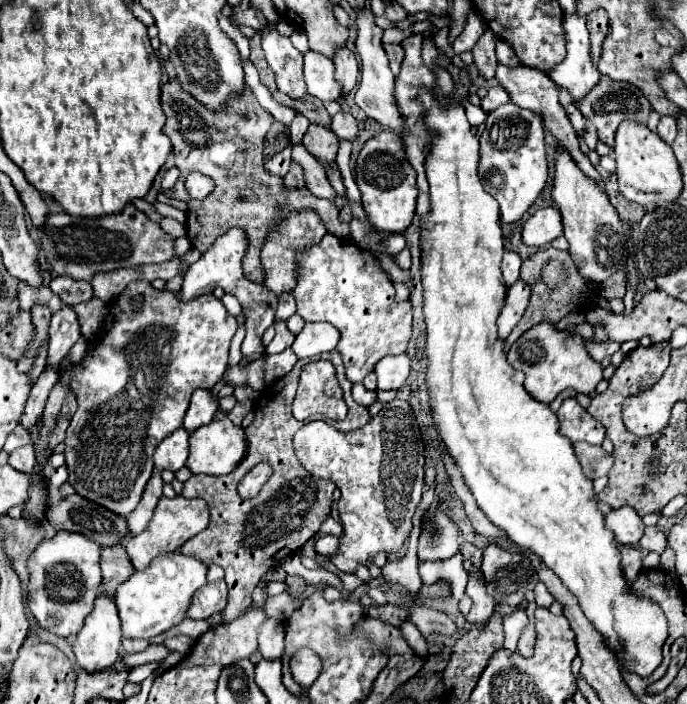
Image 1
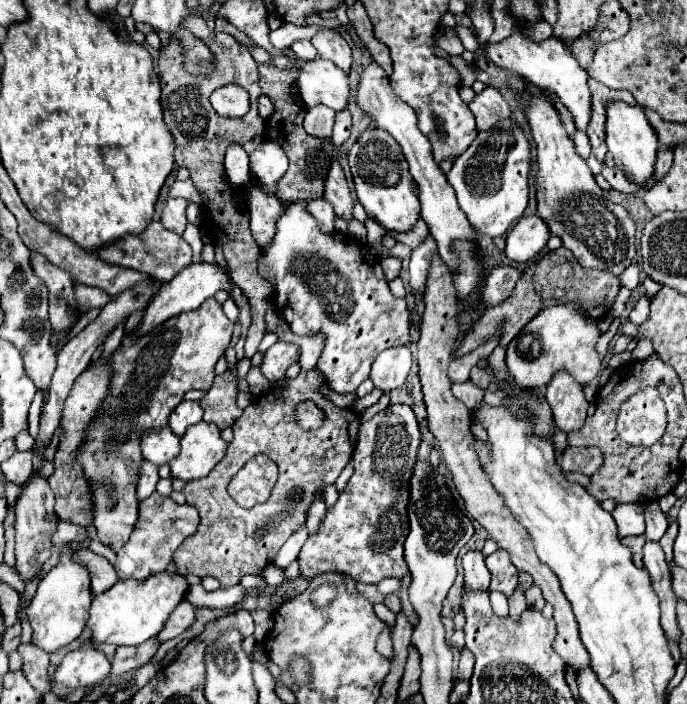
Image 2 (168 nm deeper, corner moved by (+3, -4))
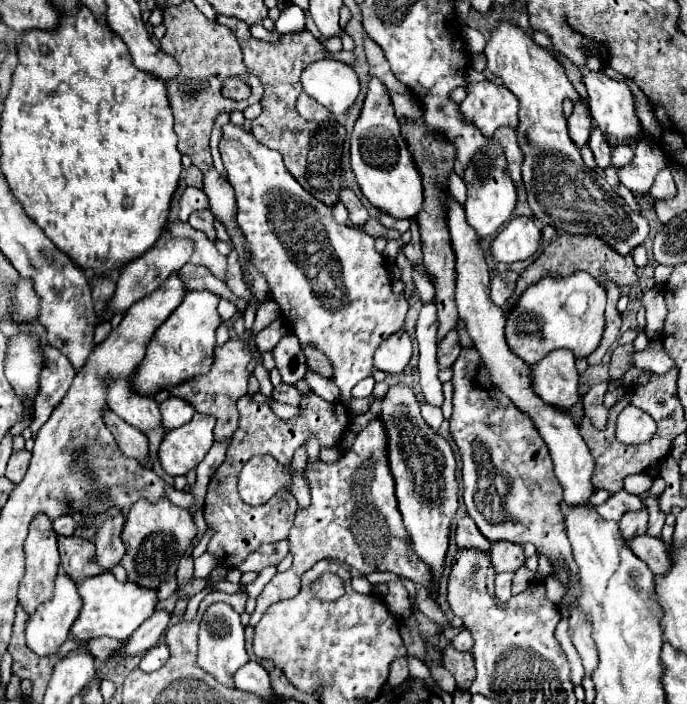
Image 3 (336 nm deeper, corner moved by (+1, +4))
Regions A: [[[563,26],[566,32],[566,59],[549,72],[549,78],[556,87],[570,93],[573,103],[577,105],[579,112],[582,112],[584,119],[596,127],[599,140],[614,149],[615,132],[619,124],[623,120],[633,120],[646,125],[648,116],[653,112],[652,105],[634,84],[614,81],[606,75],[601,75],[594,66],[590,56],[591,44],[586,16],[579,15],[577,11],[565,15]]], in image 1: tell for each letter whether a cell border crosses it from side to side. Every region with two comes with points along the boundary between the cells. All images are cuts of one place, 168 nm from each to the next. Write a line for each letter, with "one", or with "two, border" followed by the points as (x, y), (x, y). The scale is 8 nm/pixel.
A: two, border (601, 75), (587, 93), (574, 102)

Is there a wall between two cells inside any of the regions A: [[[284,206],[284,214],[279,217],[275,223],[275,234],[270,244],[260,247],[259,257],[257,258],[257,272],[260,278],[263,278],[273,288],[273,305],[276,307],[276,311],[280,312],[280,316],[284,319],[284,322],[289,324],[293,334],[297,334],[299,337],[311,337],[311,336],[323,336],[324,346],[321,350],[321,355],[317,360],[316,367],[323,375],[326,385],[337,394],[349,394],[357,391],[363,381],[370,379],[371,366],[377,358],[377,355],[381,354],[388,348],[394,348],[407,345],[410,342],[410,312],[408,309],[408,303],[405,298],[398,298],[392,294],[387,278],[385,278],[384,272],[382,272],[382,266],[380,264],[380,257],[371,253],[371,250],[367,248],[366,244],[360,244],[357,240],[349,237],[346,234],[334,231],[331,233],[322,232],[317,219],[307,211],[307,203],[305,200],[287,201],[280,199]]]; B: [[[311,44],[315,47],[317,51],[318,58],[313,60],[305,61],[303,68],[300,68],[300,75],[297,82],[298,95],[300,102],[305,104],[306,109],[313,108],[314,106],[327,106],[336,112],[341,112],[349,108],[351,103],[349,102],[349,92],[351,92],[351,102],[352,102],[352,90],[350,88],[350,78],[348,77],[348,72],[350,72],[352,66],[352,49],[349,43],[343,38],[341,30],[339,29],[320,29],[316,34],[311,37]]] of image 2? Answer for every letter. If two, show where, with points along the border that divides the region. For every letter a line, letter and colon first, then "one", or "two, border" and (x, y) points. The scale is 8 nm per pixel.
A: one
B: two, border (318, 58), (332, 61), (347, 73)

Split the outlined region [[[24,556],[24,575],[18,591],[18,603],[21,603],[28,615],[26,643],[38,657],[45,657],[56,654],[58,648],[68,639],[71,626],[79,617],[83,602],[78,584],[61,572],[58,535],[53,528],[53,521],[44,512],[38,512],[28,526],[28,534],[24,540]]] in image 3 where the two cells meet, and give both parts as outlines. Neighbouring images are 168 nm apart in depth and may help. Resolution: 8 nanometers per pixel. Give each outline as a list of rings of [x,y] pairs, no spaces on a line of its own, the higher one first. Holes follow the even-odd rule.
[[[38,512],[28,526],[28,534],[24,540],[24,556],[24,575],[18,591],[18,603],[21,603],[27,615],[30,615],[53,596],[54,581],[61,572],[58,535],[53,528],[53,521],[44,512]]]
[[[62,572],[58,573],[54,581],[54,594],[45,603],[35,609],[35,612],[28,615],[25,637],[27,646],[37,654],[38,657],[45,657],[56,654],[58,648],[70,636],[71,626],[81,612],[83,602],[79,595],[78,584],[70,576]]]

